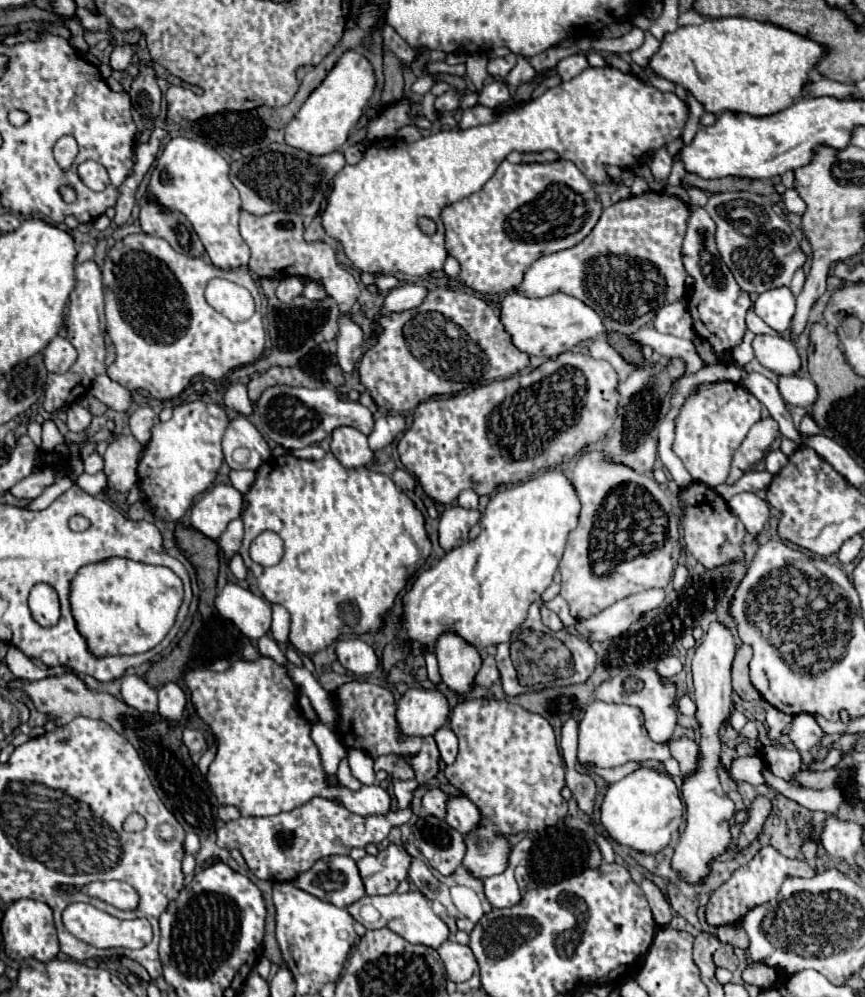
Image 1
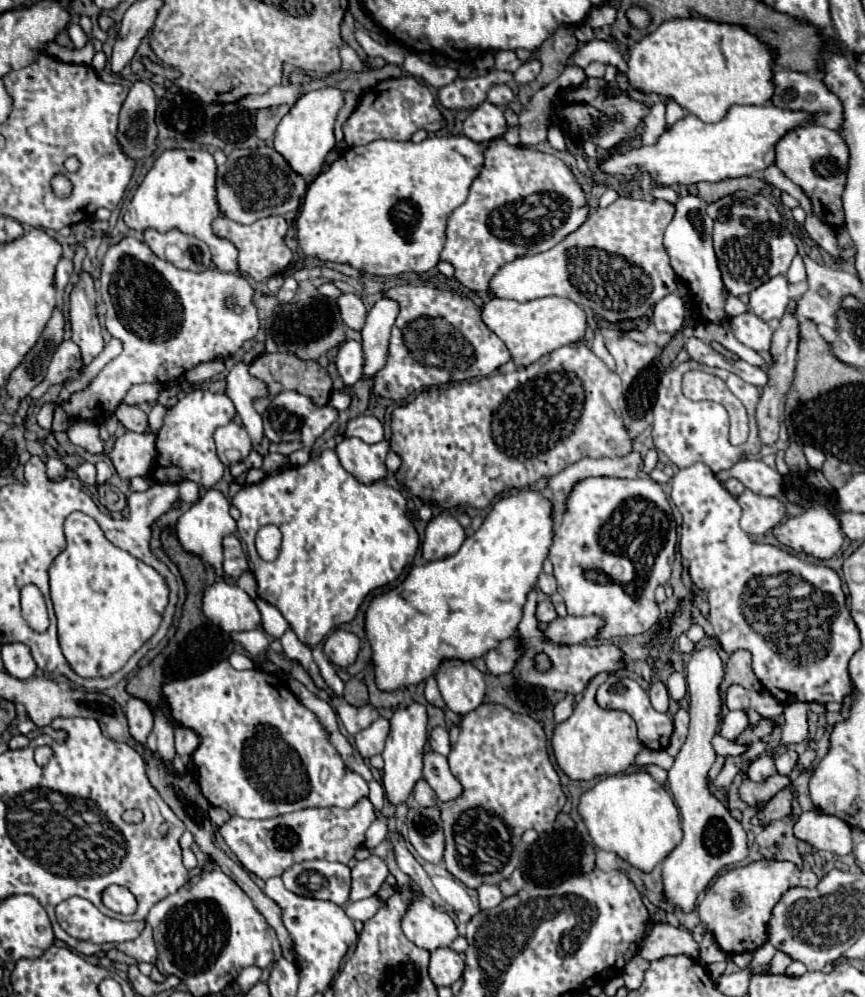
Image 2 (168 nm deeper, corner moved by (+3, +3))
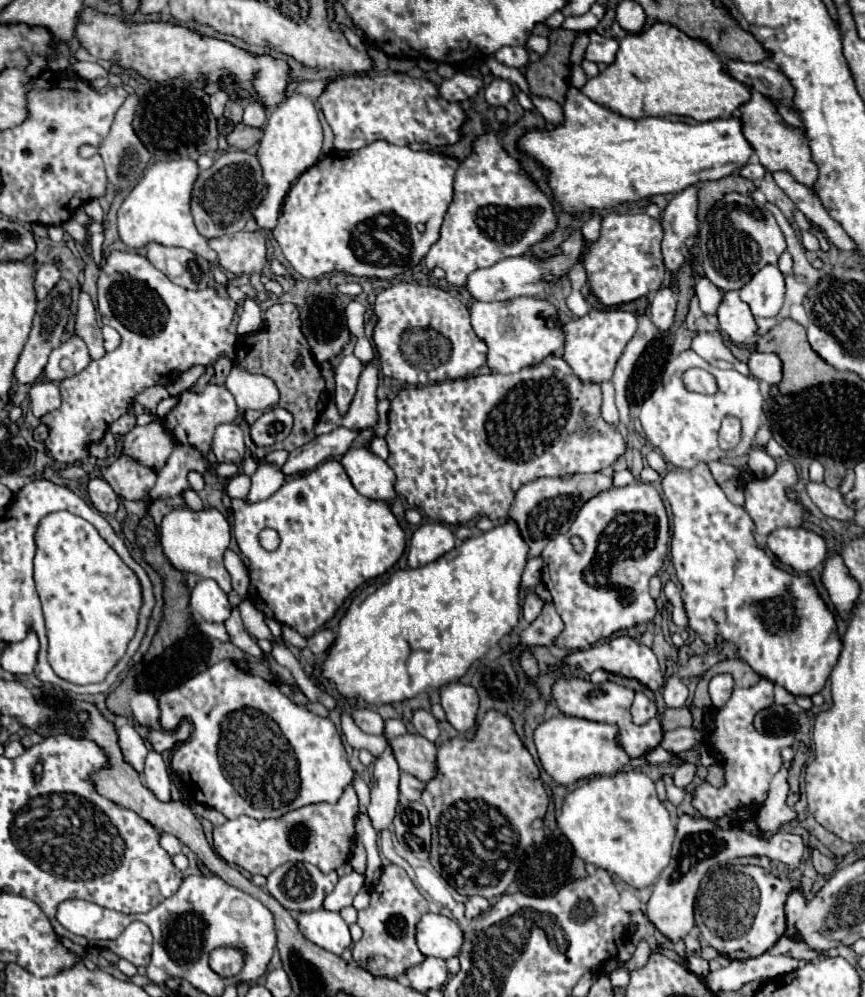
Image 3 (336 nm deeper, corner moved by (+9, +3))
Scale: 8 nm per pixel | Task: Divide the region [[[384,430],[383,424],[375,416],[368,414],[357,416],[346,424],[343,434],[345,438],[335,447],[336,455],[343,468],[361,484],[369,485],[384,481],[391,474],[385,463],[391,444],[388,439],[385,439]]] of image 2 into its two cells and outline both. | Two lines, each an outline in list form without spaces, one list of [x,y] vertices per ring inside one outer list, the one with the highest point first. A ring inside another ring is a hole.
[[[373,415],[357,416],[346,424],[346,438],[360,438],[366,444],[376,444],[385,440],[383,424]]]
[[[344,438],[335,447],[345,470],[361,484],[384,481],[391,474],[385,463],[391,444],[388,439],[376,444],[366,444],[360,438]]]

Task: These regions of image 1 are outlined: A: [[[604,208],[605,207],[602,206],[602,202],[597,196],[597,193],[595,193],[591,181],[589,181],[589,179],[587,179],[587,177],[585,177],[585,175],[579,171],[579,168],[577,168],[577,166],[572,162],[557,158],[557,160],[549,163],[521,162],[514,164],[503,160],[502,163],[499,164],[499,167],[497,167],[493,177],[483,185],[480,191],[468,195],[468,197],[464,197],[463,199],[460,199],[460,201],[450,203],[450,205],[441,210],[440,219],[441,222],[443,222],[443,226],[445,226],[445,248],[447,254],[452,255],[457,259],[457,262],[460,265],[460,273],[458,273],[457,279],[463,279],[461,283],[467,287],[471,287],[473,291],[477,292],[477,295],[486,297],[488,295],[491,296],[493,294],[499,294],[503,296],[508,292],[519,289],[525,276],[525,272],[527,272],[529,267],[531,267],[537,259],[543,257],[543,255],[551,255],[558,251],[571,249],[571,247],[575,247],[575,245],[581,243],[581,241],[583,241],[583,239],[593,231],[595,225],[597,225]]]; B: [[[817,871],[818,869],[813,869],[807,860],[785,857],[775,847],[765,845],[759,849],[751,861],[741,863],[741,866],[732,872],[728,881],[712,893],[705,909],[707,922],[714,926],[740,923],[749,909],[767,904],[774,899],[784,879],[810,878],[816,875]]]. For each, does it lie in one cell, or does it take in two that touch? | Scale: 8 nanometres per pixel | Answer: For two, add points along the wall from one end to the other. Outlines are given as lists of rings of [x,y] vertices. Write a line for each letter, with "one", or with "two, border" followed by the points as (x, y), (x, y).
A: one
B: one

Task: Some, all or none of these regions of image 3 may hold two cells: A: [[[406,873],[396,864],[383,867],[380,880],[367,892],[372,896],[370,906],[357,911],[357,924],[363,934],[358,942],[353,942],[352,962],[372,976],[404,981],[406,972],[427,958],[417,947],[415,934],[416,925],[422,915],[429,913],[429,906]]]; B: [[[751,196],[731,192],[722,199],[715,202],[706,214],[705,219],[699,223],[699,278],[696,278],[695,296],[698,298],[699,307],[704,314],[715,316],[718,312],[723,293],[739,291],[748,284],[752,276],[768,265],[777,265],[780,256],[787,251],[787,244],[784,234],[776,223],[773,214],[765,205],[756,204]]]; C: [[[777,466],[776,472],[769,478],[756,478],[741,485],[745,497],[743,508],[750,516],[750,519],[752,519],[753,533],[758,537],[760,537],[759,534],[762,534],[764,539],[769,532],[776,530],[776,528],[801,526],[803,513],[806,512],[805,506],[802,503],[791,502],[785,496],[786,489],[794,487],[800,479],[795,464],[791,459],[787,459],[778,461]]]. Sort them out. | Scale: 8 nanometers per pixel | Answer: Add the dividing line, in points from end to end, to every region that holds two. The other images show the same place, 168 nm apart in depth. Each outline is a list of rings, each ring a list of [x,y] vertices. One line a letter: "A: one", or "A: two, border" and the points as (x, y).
A: one
B: two, border (700, 274), (705, 275), (723, 292)
C: one

